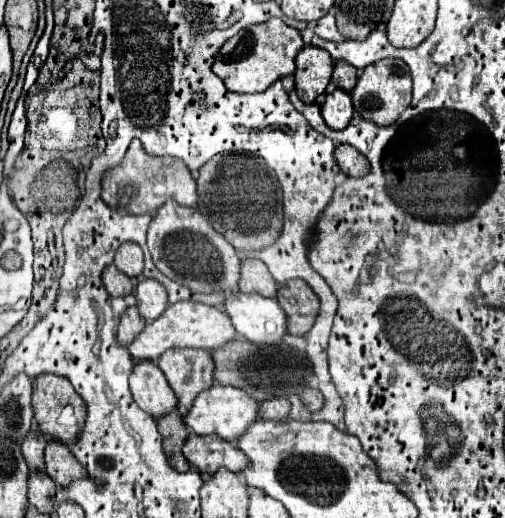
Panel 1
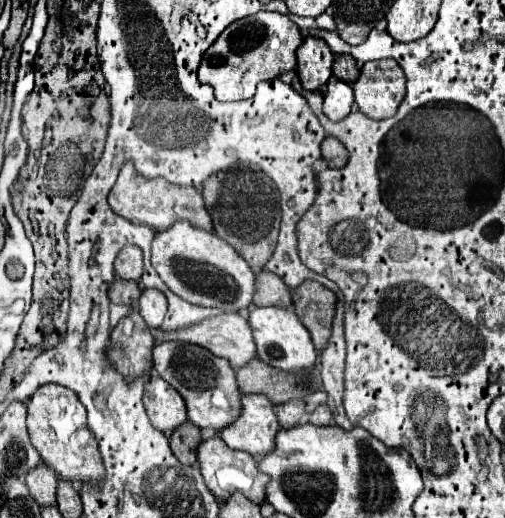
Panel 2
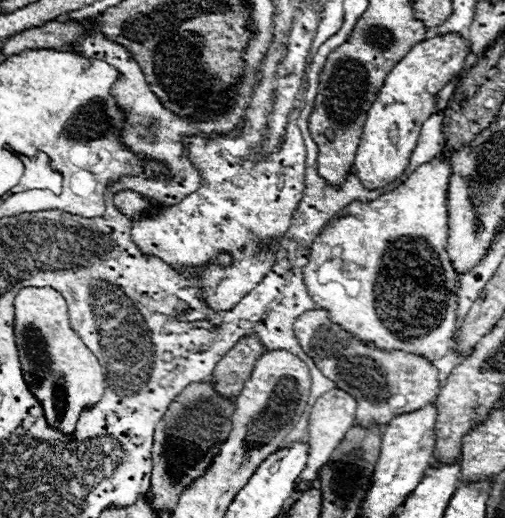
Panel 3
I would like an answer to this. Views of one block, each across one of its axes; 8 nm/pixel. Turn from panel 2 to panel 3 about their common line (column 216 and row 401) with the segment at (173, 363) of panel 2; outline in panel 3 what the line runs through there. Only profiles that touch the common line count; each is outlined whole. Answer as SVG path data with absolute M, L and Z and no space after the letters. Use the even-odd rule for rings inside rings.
M320 308L304 312L294 322L294 330L302 350L314 358L322 374L334 380L340 390L350 390L350 394L354 394L358 402L356 422L362 426L370 426L372 422L386 426L394 416L420 410L422 406L436 400L440 390L438 368L420 354L404 350L382 350L372 344L368 346L342 326L334 324L328 318L328 312Z

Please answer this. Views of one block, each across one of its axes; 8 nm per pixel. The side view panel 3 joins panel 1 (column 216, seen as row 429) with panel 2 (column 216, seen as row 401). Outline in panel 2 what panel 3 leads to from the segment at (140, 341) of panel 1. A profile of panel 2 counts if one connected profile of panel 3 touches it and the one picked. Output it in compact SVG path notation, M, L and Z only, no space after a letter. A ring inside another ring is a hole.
M234 312L206 318L204 322L196 324L196 326L184 326L184 328L178 328L178 330L172 330L172 332L162 332L158 342L164 342L164 340L182 340L182 342L200 344L200 346L208 348L212 354L226 358L234 368L242 368L256 358L256 344L254 344L252 328L242 314L234 314Z

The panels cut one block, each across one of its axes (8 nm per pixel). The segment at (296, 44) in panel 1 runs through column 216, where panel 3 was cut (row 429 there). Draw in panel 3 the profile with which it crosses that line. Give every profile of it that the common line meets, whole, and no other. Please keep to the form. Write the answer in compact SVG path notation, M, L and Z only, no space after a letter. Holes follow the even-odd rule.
M50 286L22 288L14 298L14 336L22 376L42 404L46 422L62 434L72 434L84 408L98 404L104 394L104 372L98 358L76 336L68 322L68 306L62 294Z

